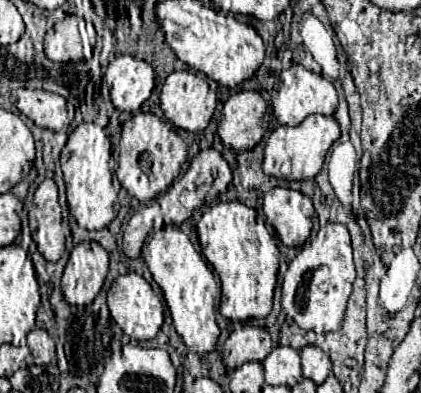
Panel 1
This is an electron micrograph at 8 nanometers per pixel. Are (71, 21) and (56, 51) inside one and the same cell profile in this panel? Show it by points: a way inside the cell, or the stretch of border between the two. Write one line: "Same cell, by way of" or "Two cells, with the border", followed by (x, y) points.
Same cell, by way of (62, 37)

